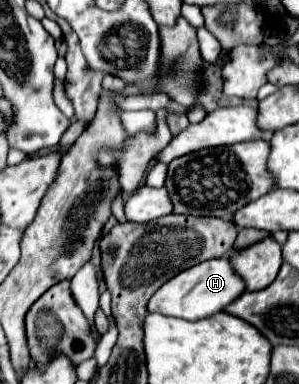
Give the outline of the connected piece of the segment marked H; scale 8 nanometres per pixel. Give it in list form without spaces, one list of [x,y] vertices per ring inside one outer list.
[[[225,257],[209,259],[209,261],[197,263],[195,267],[189,267],[177,273],[173,279],[161,285],[161,289],[149,299],[147,309],[149,313],[157,311],[161,315],[197,321],[197,319],[205,319],[205,317],[211,317],[213,313],[223,311],[233,299],[237,299],[237,295],[241,295],[241,291],[245,291],[245,283],[233,271],[229,259]]]

